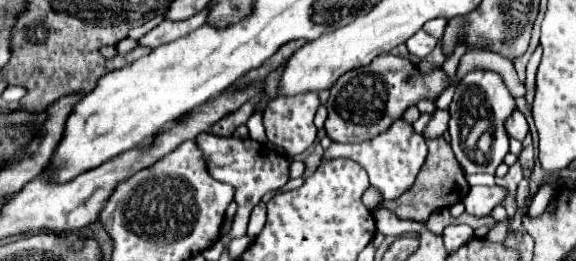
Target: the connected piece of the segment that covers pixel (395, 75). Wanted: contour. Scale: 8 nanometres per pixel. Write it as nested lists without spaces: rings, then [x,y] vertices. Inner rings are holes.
[[[469,49],[461,57],[455,77],[451,79],[441,67],[423,73],[419,65],[409,59],[403,59],[393,53],[379,55],[371,61],[371,65],[365,65],[363,69],[351,69],[351,73],[339,77],[339,81],[335,81],[335,85],[331,87],[331,97],[327,101],[329,117],[325,121],[327,137],[335,143],[359,143],[371,139],[389,129],[391,123],[395,123],[409,107],[417,105],[419,101],[435,101],[451,83],[457,83],[467,71],[477,65],[479,57],[475,55],[475,49]]]

